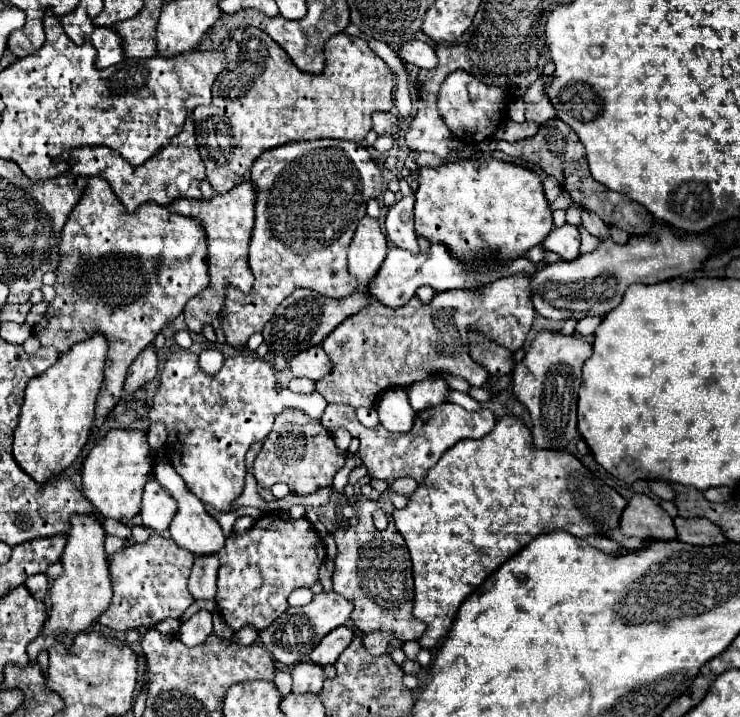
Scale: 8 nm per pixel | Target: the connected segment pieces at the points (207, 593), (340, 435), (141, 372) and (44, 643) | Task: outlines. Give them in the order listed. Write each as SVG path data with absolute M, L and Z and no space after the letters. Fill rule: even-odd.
M205 555L195 559L189 577L189 593L193 595L193 599L209 599L209 601L215 599L217 567L219 567L217 555Z
M337 429L337 431L333 431L331 437L335 439L335 445L337 445L341 451L347 451L347 447L349 447L349 443L351 443L351 439L353 439L351 433L345 431L345 429Z
M147 347L145 351L141 351L139 359L135 359L133 365L129 367L129 373L125 379L125 393L133 395L143 385L147 385L155 375L157 375L157 355L153 347Z
M39 633L39 635L29 643L29 647L27 647L29 659L37 659L37 653L39 653L41 649L49 649L51 645L55 645L55 639L53 639L53 637L45 637L45 635Z

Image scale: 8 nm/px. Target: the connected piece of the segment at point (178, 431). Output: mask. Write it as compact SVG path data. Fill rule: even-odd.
M179 349L171 353L145 421L167 425L171 465L203 503L209 503L219 511L231 509L231 503L245 487L245 453L249 445L253 441L263 441L269 435L273 419L283 407L291 405L303 409L313 419L321 419L327 401L317 391L297 395L289 389L277 391L275 383L273 365L257 359L255 353L229 357L219 375L199 371L199 357L191 351Z

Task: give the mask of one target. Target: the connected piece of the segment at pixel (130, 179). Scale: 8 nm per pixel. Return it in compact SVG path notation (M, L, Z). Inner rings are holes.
M191 115L187 117L183 131L177 137L173 137L171 143L163 147L155 157L151 157L147 163L139 167L131 167L117 151L111 151L107 147L75 149L71 157L75 159L71 173L85 175L85 177L99 175L107 179L107 183L113 187L113 193L117 195L117 199L123 203L127 211L135 211L141 203L147 203L147 201L153 201L157 205L171 205L179 197L201 199L199 185L205 179L205 167L197 153L195 127L193 127Z

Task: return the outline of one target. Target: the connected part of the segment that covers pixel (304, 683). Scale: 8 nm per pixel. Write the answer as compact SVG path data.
M303 661L291 669L293 675L293 693L319 693L325 681L323 667Z

